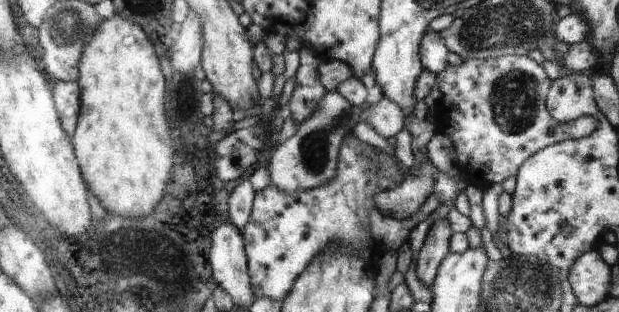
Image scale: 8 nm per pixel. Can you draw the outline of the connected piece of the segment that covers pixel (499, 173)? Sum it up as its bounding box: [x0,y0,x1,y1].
[433,55,597,191]

